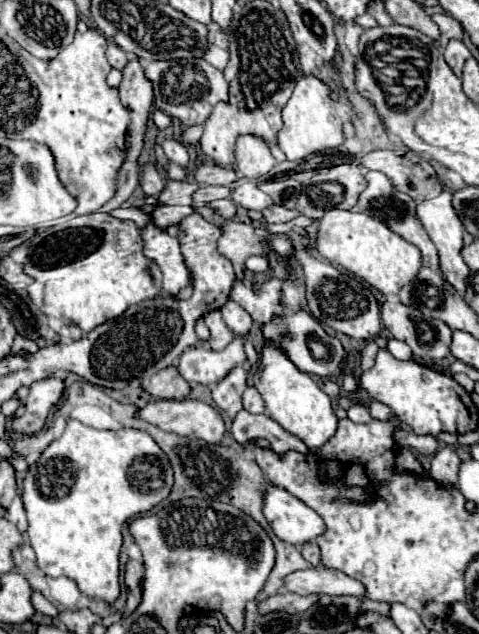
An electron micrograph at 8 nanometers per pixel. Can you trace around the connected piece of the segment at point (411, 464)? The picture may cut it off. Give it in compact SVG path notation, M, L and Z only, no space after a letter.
M402 447L402 449L398 451L398 457L396 457L396 467L398 467L400 471L414 473L414 475L422 475L422 473L424 473L422 463L414 457L414 453L412 453L408 447Z

